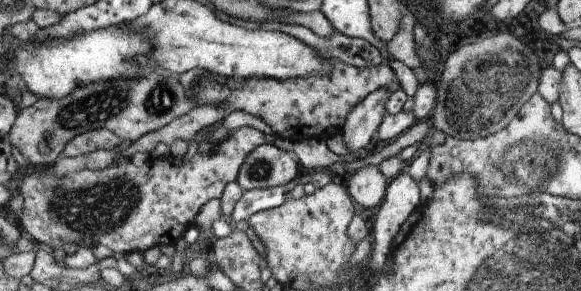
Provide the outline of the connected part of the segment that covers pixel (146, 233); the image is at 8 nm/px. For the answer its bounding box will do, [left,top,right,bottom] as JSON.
[18,127,268,255]

